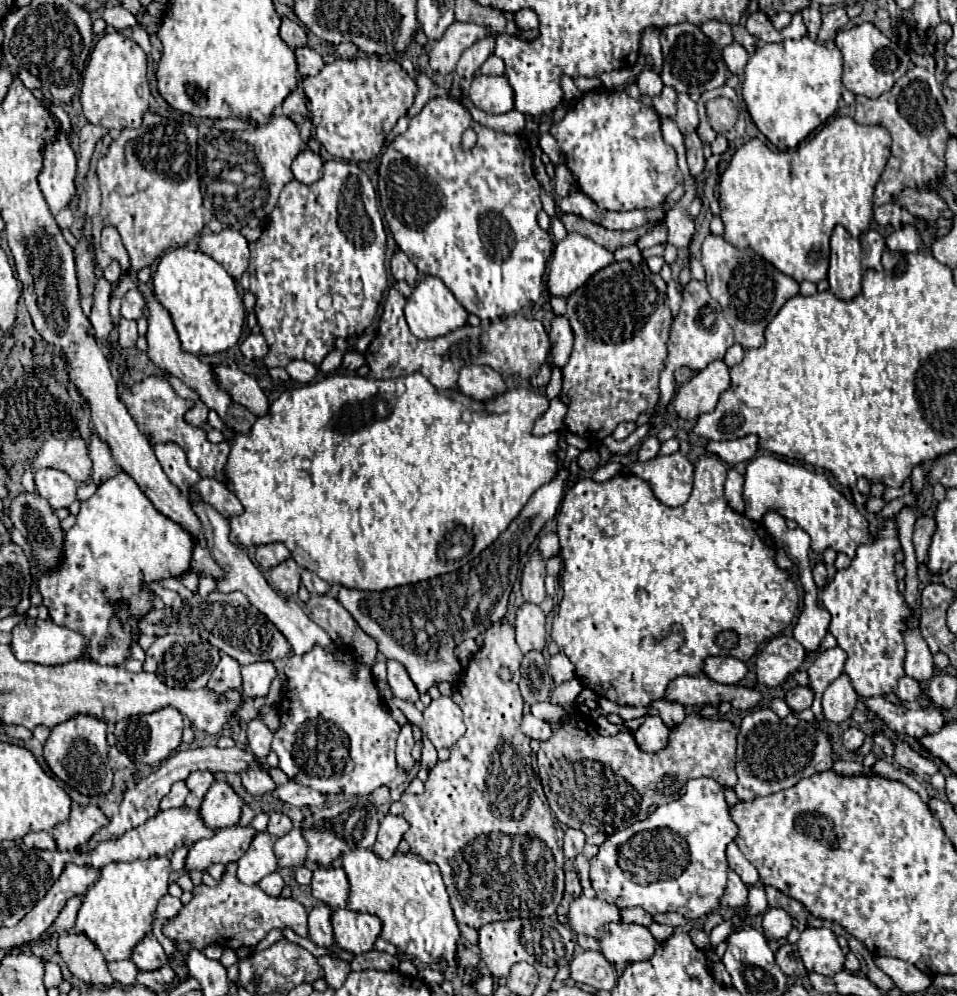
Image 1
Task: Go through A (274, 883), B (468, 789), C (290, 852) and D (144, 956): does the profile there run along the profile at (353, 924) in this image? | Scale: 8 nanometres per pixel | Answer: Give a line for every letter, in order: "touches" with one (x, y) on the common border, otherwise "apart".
A: apart
B: apart
C: apart
D: apart

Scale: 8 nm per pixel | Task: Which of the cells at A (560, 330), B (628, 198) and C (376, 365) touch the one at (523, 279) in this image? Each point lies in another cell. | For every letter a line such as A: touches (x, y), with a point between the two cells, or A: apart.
A: apart
B: apart
C: touches (511, 314)

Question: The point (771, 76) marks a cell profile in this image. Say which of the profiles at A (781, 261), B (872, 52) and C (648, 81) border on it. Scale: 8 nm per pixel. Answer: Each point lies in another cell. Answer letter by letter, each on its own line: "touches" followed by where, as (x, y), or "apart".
A: touches (799, 143)
B: touches (842, 65)
C: apart

